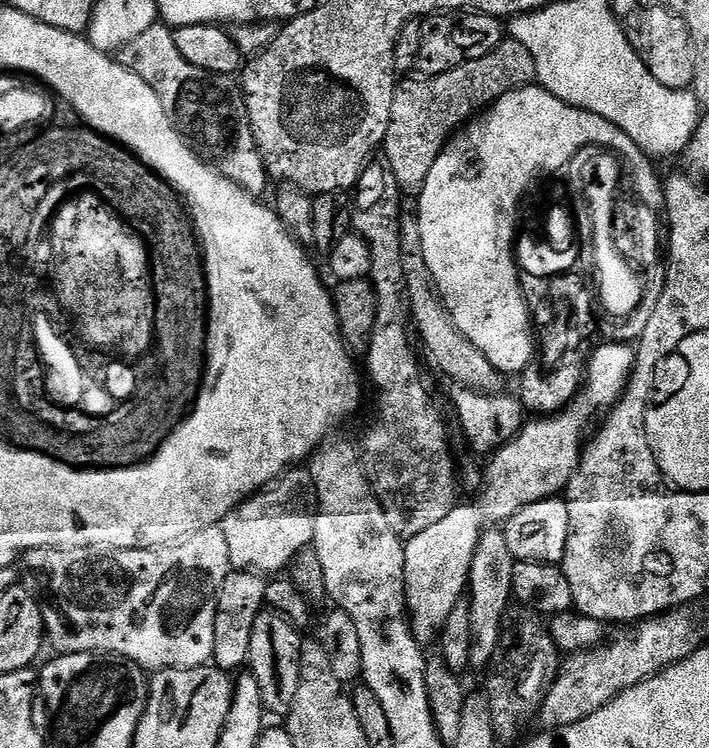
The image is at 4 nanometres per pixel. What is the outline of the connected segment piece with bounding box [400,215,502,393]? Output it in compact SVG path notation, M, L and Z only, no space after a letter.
M415 215L403 217L400 225L400 245L404 251L404 290L406 304L410 309L410 320L420 331L420 340L432 359L432 364L440 372L445 372L457 385L464 385L477 392L499 393L502 373L490 364L480 350L460 333L440 299L433 283L432 274L424 261L420 249L420 221Z

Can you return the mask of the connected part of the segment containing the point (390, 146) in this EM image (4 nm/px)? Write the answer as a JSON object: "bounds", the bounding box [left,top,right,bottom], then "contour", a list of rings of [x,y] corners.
{"bounds":[382,38,537,190],"contour":[[[505,38],[501,44],[490,54],[482,58],[474,58],[470,62],[462,62],[462,66],[454,66],[437,76],[424,76],[416,78],[420,80],[408,80],[399,85],[392,93],[392,105],[390,106],[390,126],[384,135],[382,145],[383,159],[388,169],[394,174],[394,178],[400,184],[401,189],[419,190],[424,187],[426,178],[430,174],[430,166],[438,158],[445,144],[457,130],[465,127],[477,114],[491,108],[498,98],[510,94],[519,88],[526,88],[537,83],[534,58],[522,42]]]}

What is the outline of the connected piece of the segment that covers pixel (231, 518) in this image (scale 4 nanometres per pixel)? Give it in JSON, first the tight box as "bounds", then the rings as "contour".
{"bounds":[218,466,316,574],"contour":[[[293,466],[283,476],[272,481],[267,488],[241,502],[218,527],[226,534],[232,568],[241,572],[280,574],[291,565],[303,548],[314,538],[316,512],[314,511],[314,485],[307,467]]]}

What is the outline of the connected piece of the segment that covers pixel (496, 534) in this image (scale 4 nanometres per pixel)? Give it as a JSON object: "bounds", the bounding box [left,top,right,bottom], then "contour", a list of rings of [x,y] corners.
{"bounds":[466,530,514,669],"contour":[[[488,530],[481,535],[478,550],[474,554],[474,562],[470,566],[466,599],[470,606],[470,630],[472,631],[472,662],[473,669],[487,669],[492,663],[492,655],[502,635],[504,617],[513,599],[512,583],[514,582],[514,566],[510,550],[506,546],[503,531]]]}

